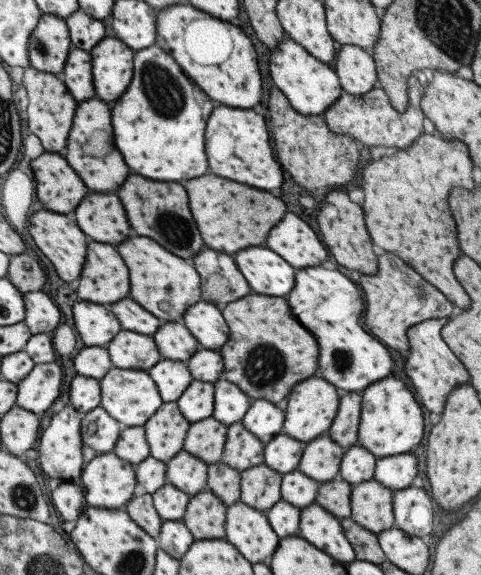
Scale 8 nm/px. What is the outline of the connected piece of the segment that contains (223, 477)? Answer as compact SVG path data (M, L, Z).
M223 461L208 465L205 489L213 493L225 506L239 501L239 483L240 471L229 468Z

